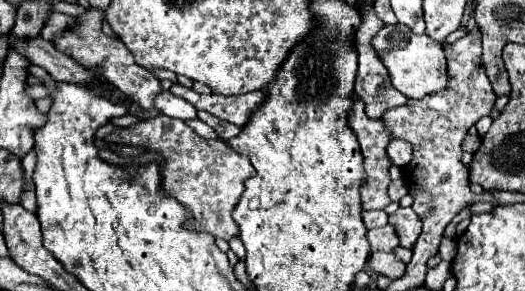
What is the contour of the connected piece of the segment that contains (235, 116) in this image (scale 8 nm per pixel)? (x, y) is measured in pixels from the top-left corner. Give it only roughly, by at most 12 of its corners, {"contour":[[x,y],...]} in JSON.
{"contour":[[179,83],[169,91],[219,119],[239,127],[265,97],[201,95]]}

